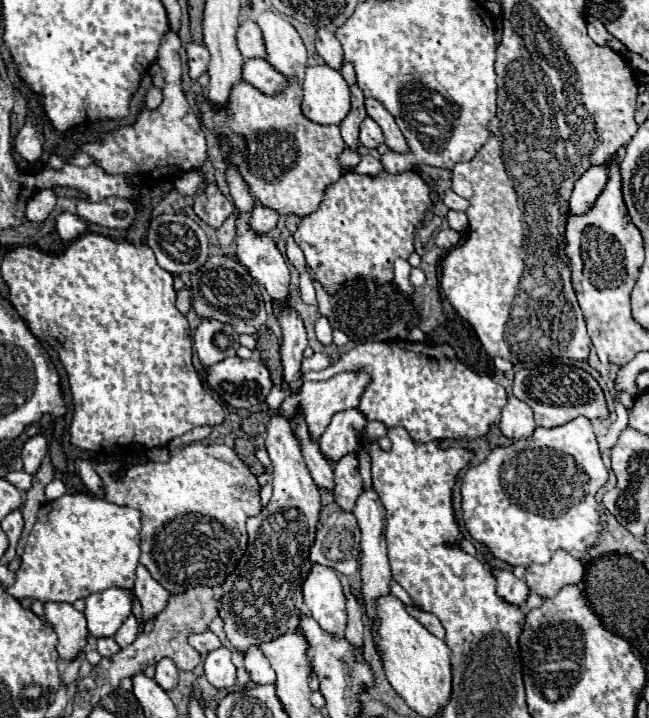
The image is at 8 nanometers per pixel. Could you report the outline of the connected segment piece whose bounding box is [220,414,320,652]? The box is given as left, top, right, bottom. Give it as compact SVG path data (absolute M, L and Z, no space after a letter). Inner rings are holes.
M274 414L266 424L266 450L272 460L272 484L274 494L272 500L258 516L248 520L248 548L240 558L236 570L222 584L222 608L220 616L224 620L224 632L228 640L238 648L238 652L246 652L252 644L262 644L278 638L284 632L292 632L298 626L302 614L302 582L306 580L312 564L308 560L308 548L314 542L318 514L320 514L320 492L314 484L302 452L300 444L294 436L290 420L286 416Z

